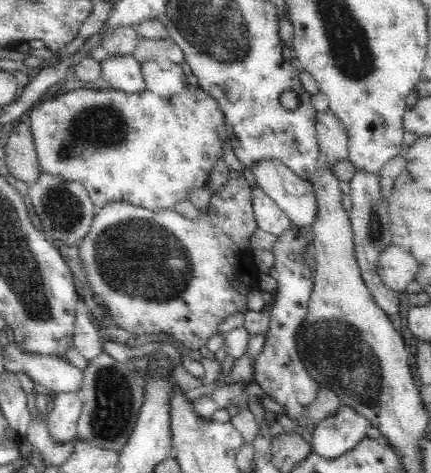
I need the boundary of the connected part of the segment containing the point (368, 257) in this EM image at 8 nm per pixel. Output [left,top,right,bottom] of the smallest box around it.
[349,168,400,321]

